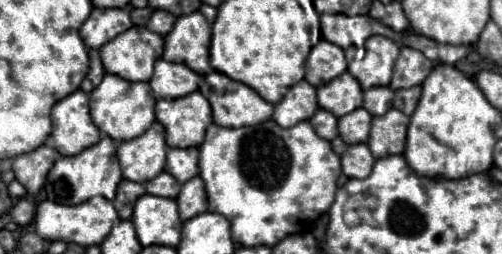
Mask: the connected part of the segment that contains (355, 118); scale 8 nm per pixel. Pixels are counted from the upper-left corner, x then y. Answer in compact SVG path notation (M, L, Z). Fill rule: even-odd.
M361 107L355 109L347 115L343 115L339 119L339 137L347 143L347 145L355 145L355 143L367 143L369 139L369 129L371 129L371 115Z

